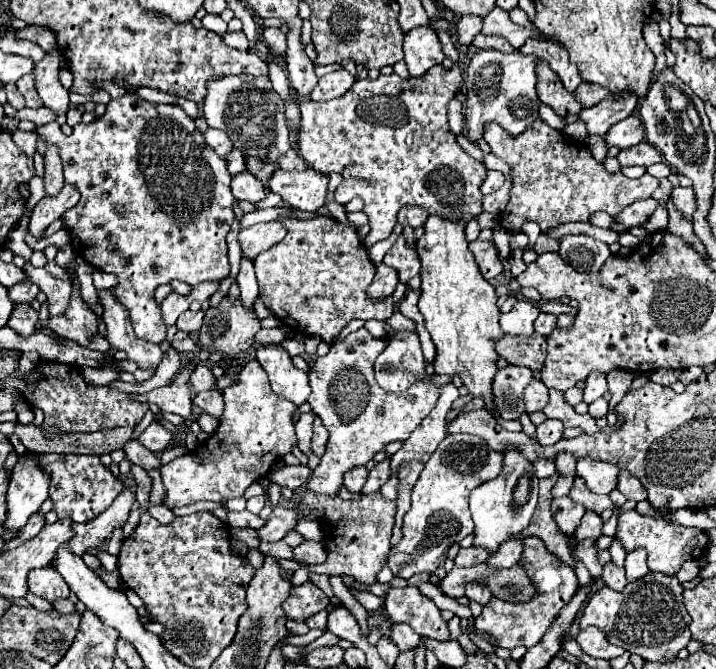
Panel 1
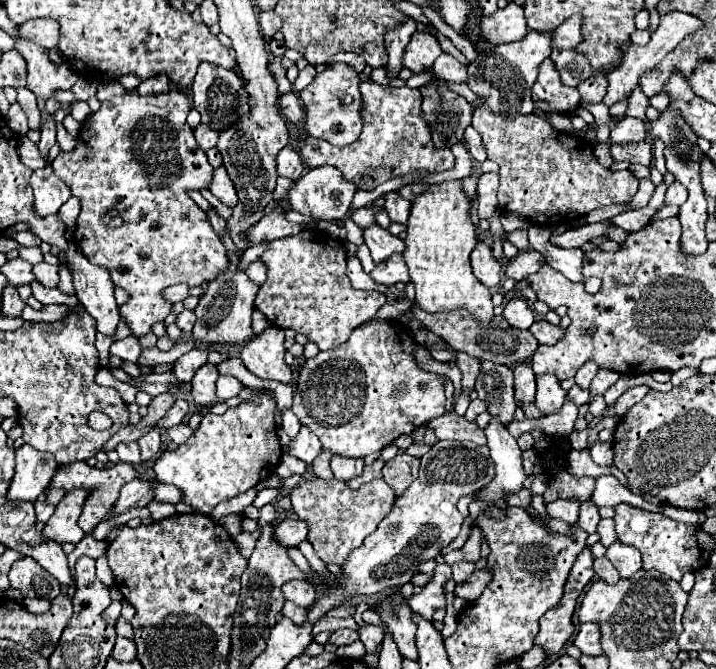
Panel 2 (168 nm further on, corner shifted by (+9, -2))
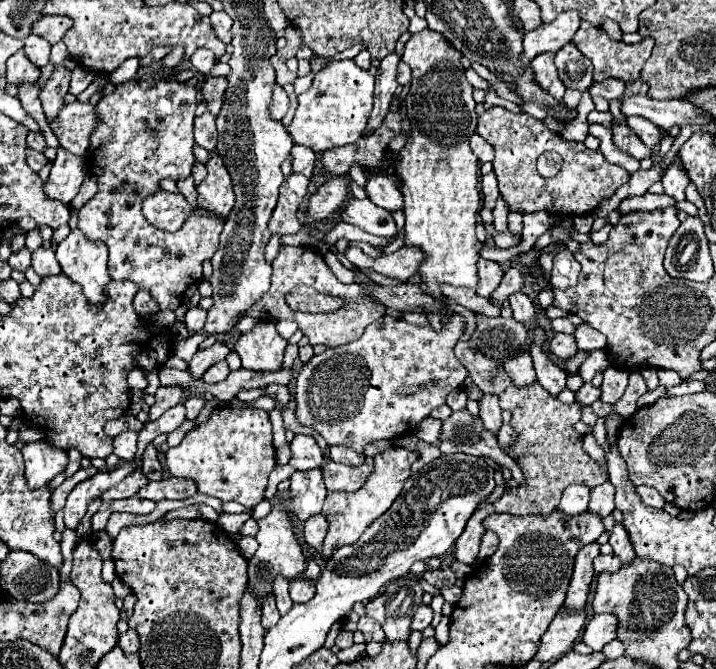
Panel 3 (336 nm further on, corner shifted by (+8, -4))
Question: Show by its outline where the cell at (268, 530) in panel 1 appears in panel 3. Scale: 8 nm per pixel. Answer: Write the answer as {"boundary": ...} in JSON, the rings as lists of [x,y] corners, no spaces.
{"boundary":[[[322,513],[310,517],[310,519],[304,523],[304,539],[306,539],[306,543],[308,543],[310,547],[314,547],[318,553],[322,551],[322,543],[324,543],[326,531],[328,531],[328,519],[326,519]]]}

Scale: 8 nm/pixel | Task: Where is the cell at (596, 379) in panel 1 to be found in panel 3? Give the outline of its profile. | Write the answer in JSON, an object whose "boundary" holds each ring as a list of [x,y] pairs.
{"boundary":[[[596,349],[596,351],[590,351],[588,353],[588,357],[584,359],[584,363],[580,365],[580,377],[584,379],[584,381],[592,381],[592,377],[596,375],[596,373],[602,373],[608,365],[610,365],[612,361],[610,361],[610,357],[608,357],[608,353],[604,351],[604,349]]]}

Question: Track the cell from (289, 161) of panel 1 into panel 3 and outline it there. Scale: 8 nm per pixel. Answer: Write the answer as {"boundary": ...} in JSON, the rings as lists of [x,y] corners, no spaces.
{"boundary":[[[294,145],[292,147],[292,169],[306,175],[306,177],[312,177],[312,171],[316,167],[316,153],[312,149],[306,149],[306,147],[298,147]]]}

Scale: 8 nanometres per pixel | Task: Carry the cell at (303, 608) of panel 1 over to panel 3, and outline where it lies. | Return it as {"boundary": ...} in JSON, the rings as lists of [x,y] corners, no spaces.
{"boundary":[[[298,577],[294,581],[290,581],[290,595],[292,595],[292,601],[294,603],[304,603],[304,601],[310,601],[316,593],[316,587],[310,579],[306,577]]]}

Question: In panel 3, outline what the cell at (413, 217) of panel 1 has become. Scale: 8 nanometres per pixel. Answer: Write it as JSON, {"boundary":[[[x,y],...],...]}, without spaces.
{"boundary":[[[370,177],[364,189],[374,205],[388,211],[402,209],[402,193],[394,185],[392,177]]]}

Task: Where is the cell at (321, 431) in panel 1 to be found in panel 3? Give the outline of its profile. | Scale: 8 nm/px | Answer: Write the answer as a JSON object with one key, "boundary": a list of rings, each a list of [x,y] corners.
{"boundary":[[[296,435],[292,441],[292,459],[290,465],[294,465],[298,471],[310,471],[322,467],[324,455],[314,441],[314,437],[308,435]]]}

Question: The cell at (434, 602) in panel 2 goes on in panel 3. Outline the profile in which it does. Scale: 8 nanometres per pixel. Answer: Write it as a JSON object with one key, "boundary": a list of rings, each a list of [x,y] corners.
{"boundary":[[[420,605],[418,611],[412,617],[412,625],[410,627],[418,629],[418,631],[424,631],[430,623],[432,623],[432,609],[428,605]]]}

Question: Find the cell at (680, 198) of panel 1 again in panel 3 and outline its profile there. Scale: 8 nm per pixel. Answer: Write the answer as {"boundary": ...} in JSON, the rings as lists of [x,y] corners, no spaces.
{"boundary":[[[670,165],[666,169],[664,177],[662,177],[662,185],[664,185],[666,193],[670,197],[674,197],[676,201],[684,201],[686,199],[684,191],[686,191],[688,183],[690,183],[690,179],[688,179],[688,173],[684,171],[682,165]]]}

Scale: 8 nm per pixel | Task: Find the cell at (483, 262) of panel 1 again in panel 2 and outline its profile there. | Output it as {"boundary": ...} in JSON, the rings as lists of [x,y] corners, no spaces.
{"boundary":[[[477,241],[473,253],[471,253],[471,267],[473,275],[485,285],[485,287],[495,287],[501,281],[501,265],[493,259],[491,249],[487,243]]]}

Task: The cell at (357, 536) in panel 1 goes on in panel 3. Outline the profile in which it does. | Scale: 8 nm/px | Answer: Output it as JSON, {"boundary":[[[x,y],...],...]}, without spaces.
{"boundary":[[[390,447],[374,457],[374,471],[368,475],[366,483],[356,493],[328,493],[326,495],[324,509],[322,509],[322,513],[330,521],[330,529],[328,529],[328,535],[324,541],[326,559],[334,553],[334,549],[358,541],[358,537],[364,533],[364,529],[390,509],[390,505],[402,491],[406,479],[412,475],[410,465],[416,459],[418,459],[418,455],[414,451],[408,451],[402,447]]]}

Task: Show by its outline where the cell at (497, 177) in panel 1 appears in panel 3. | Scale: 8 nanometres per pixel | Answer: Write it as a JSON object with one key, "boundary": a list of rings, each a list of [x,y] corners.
{"boundary":[[[494,173],[482,175],[482,209],[480,209],[480,217],[488,225],[494,221],[492,209],[494,209],[494,203],[496,203],[498,197],[500,197],[500,191],[498,191],[496,175]]]}

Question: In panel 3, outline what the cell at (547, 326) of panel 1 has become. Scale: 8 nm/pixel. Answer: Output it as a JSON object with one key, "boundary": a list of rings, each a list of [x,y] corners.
{"boundary":[[[556,333],[556,335],[552,337],[552,341],[550,341],[550,351],[552,351],[558,359],[562,359],[562,361],[574,357],[574,355],[578,353],[578,347],[576,347],[576,341],[574,341],[574,335]]]}

